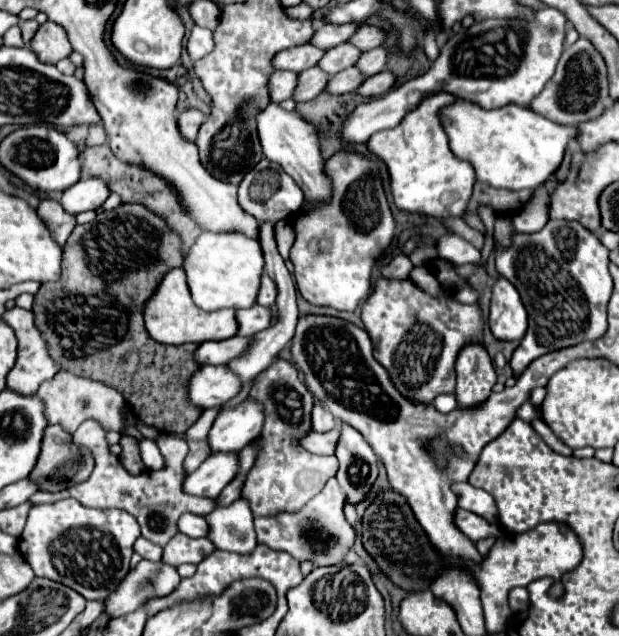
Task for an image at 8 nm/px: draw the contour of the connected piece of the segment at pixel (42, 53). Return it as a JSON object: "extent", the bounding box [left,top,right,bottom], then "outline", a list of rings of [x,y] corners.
{"extent":[32,20,74,64],"outline":[[[52,20],[40,26],[38,34],[32,40],[32,50],[38,54],[42,62],[54,62],[54,64],[62,58],[68,58],[74,52],[66,30]]]}

